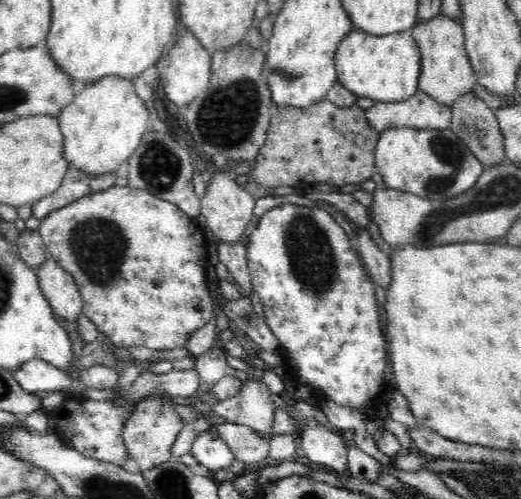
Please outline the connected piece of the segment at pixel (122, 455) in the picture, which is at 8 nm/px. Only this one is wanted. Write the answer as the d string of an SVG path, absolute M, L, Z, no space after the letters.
M64 397L58 407L45 412L48 414L49 425L53 426L53 433L61 442L78 450L85 457L124 466L129 460L129 455L128 448L124 446L124 440L122 440L122 429L126 419L136 407L136 404L117 407L113 401L106 399L90 401L81 397Z

